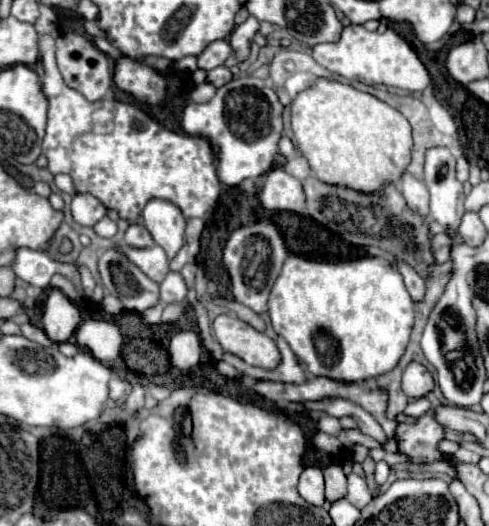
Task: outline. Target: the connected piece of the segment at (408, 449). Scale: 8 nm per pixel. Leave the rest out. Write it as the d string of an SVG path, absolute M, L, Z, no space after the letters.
M425 412L413 426L399 424L395 438L399 440L399 452L407 454L411 462L441 460L437 442L443 440L443 426L433 418L433 412Z

